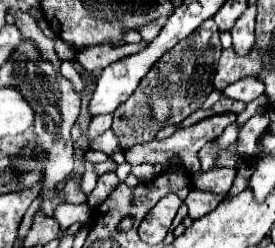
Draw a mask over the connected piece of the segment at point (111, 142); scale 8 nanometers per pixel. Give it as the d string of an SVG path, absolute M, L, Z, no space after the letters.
M107 130L107 132L103 132L101 136L97 136L95 140L87 142L85 152L87 152L87 150L99 150L99 152L105 152L105 154L111 156L117 164L125 162L121 144L117 142L117 138L115 138L115 134L113 134L111 130Z

